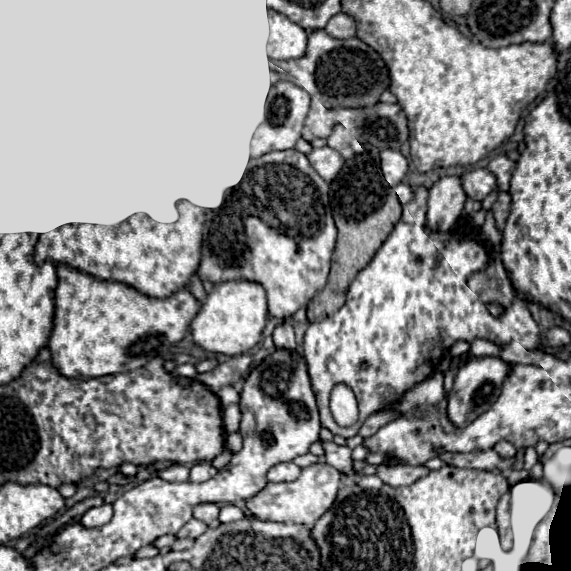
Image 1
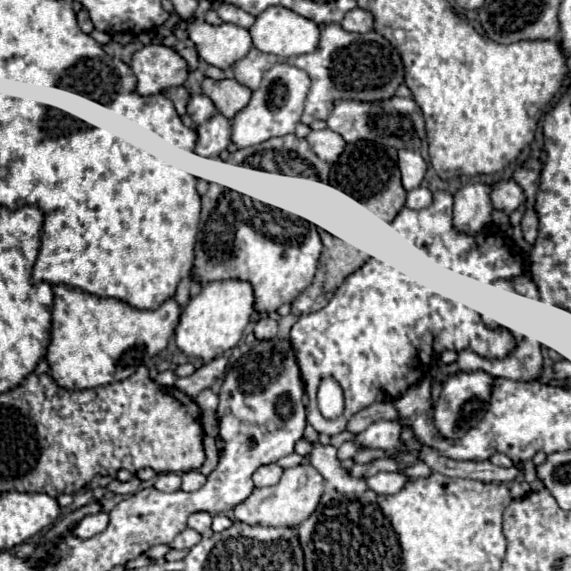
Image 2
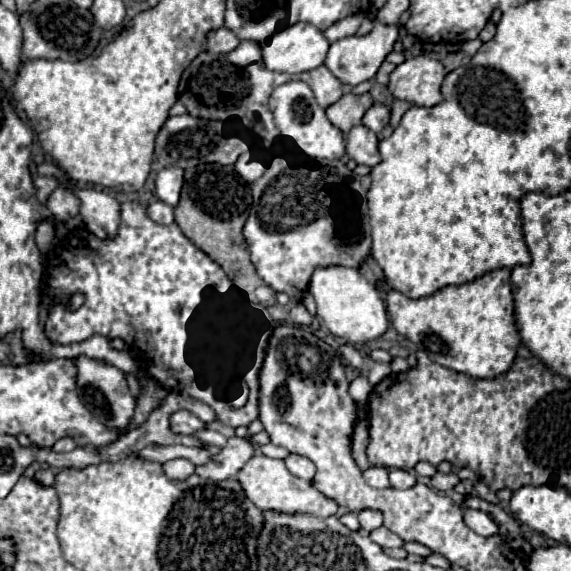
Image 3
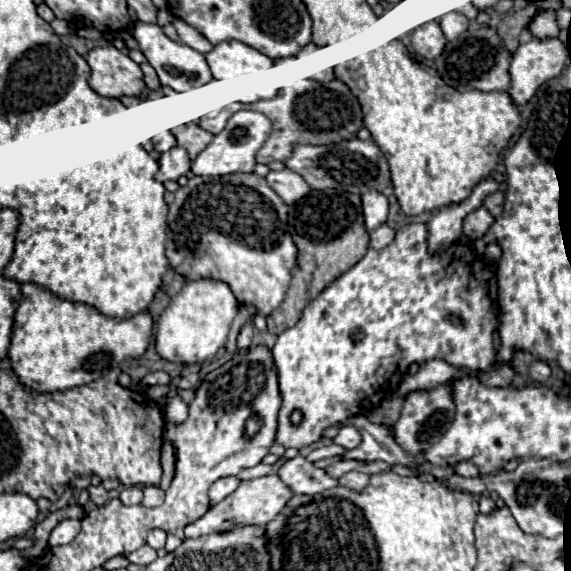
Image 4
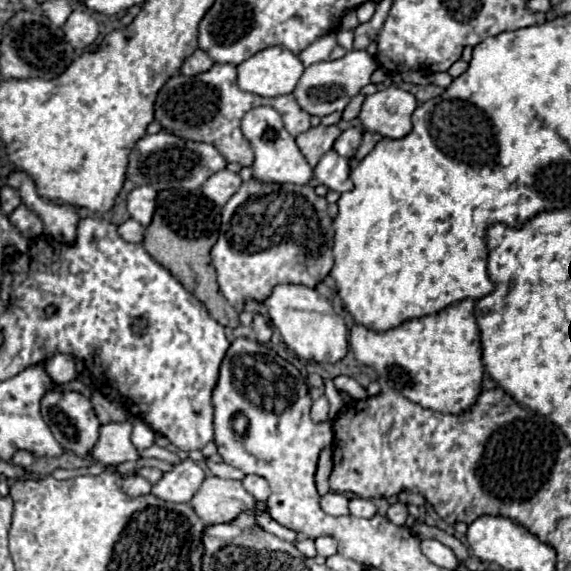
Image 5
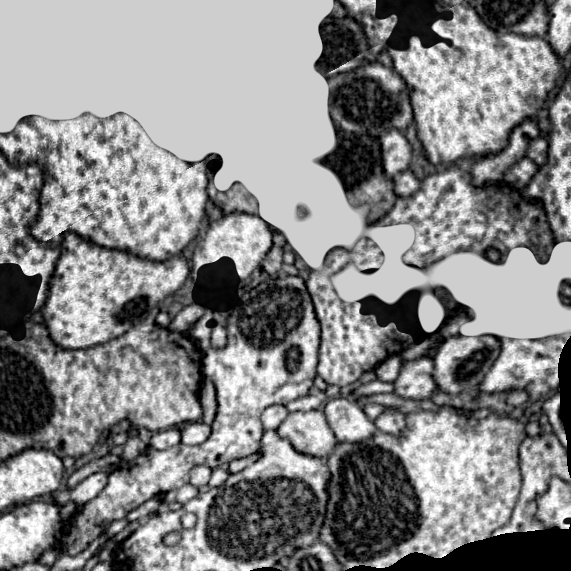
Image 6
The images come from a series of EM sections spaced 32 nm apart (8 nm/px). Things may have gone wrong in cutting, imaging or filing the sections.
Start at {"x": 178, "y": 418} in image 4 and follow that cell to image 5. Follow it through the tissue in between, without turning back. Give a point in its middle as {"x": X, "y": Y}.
{"x": 319, "y": 408}

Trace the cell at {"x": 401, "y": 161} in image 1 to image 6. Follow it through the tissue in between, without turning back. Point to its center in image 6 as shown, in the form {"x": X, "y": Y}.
{"x": 396, "y": 155}

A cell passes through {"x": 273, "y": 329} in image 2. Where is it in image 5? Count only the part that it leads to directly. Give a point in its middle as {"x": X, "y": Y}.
{"x": 263, "y": 331}

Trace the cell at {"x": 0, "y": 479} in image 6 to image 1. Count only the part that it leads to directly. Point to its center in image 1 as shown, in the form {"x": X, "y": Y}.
{"x": 15, "y": 509}

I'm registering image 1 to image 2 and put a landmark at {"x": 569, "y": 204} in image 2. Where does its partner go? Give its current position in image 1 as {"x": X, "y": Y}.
{"x": 540, "y": 191}

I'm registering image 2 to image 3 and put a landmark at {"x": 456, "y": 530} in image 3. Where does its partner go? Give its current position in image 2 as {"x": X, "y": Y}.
{"x": 112, "y": 534}

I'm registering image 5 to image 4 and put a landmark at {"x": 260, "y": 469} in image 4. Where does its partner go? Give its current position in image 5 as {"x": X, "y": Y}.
{"x": 224, "y": 469}

